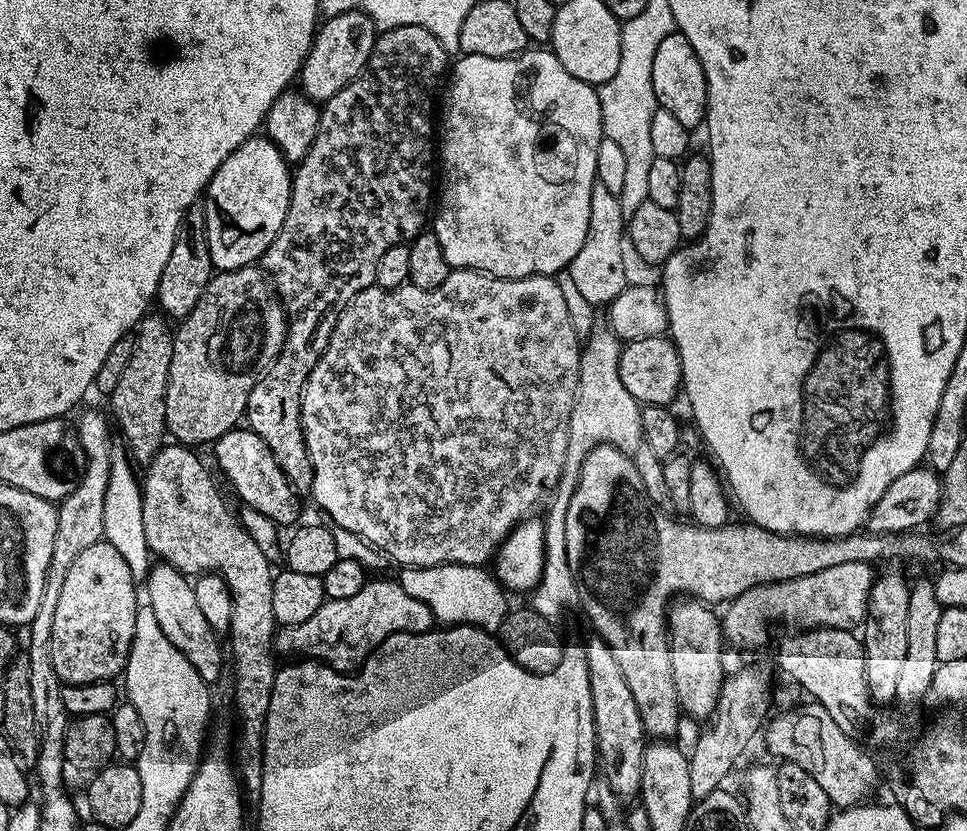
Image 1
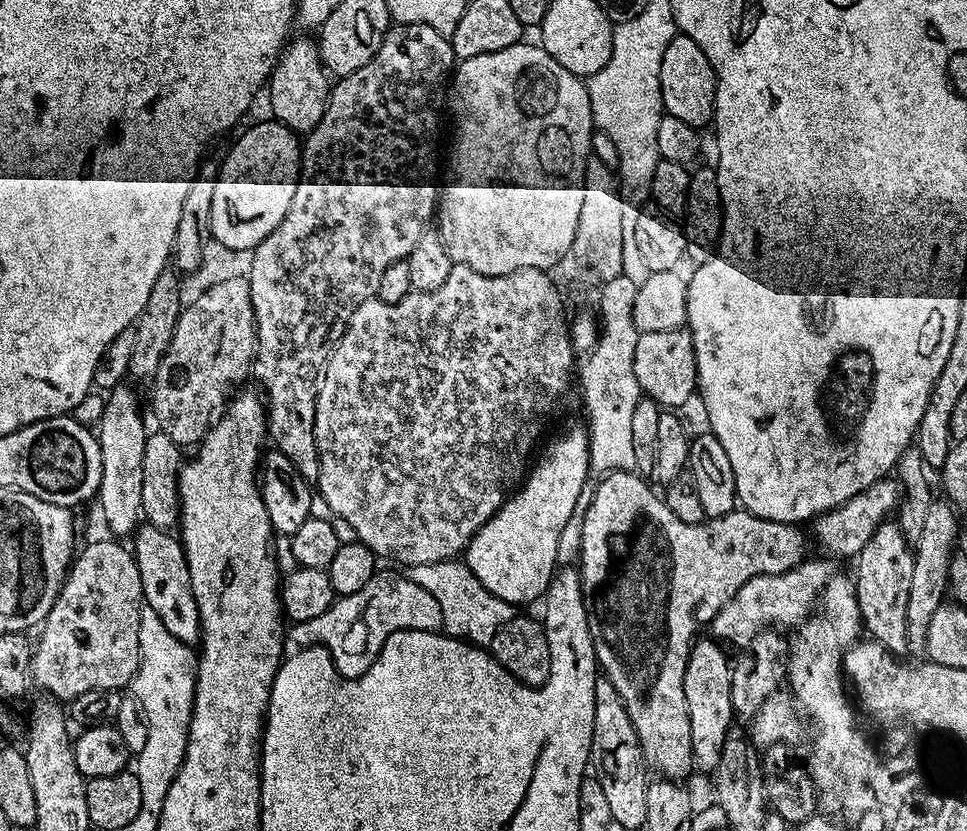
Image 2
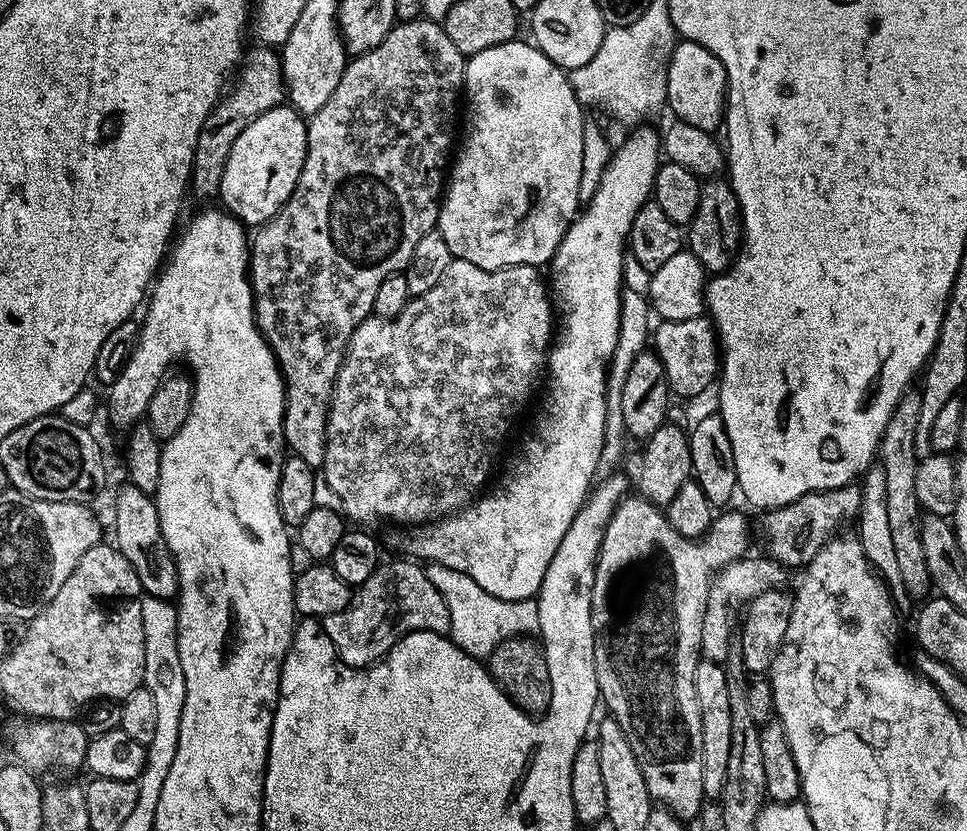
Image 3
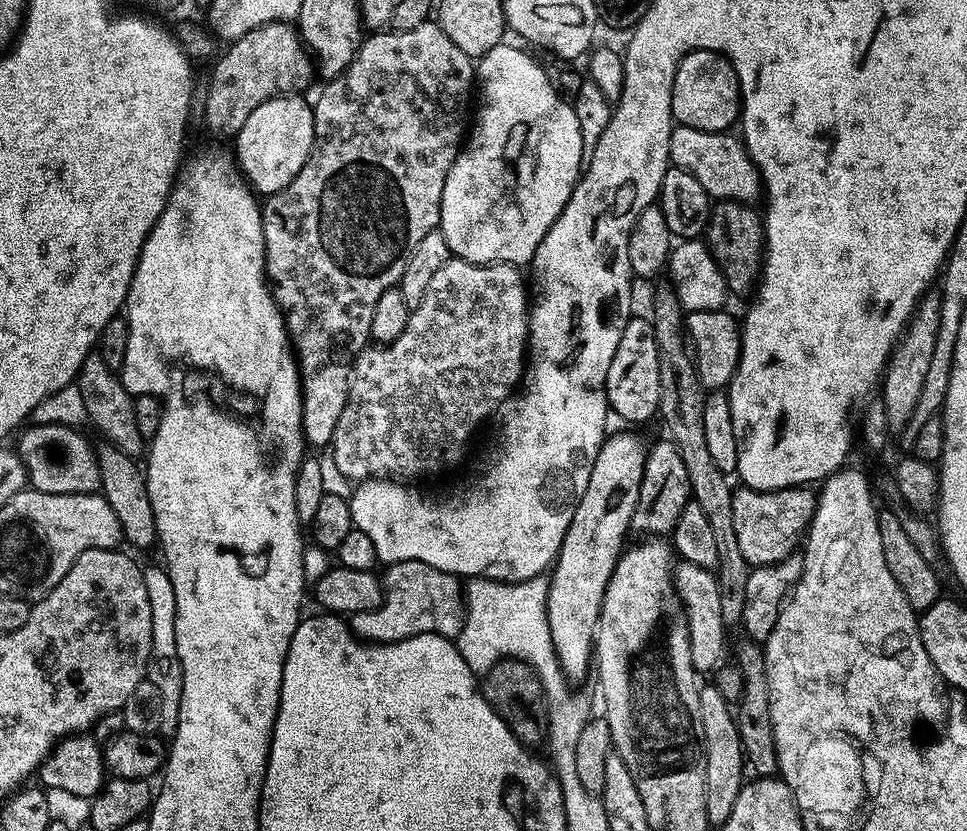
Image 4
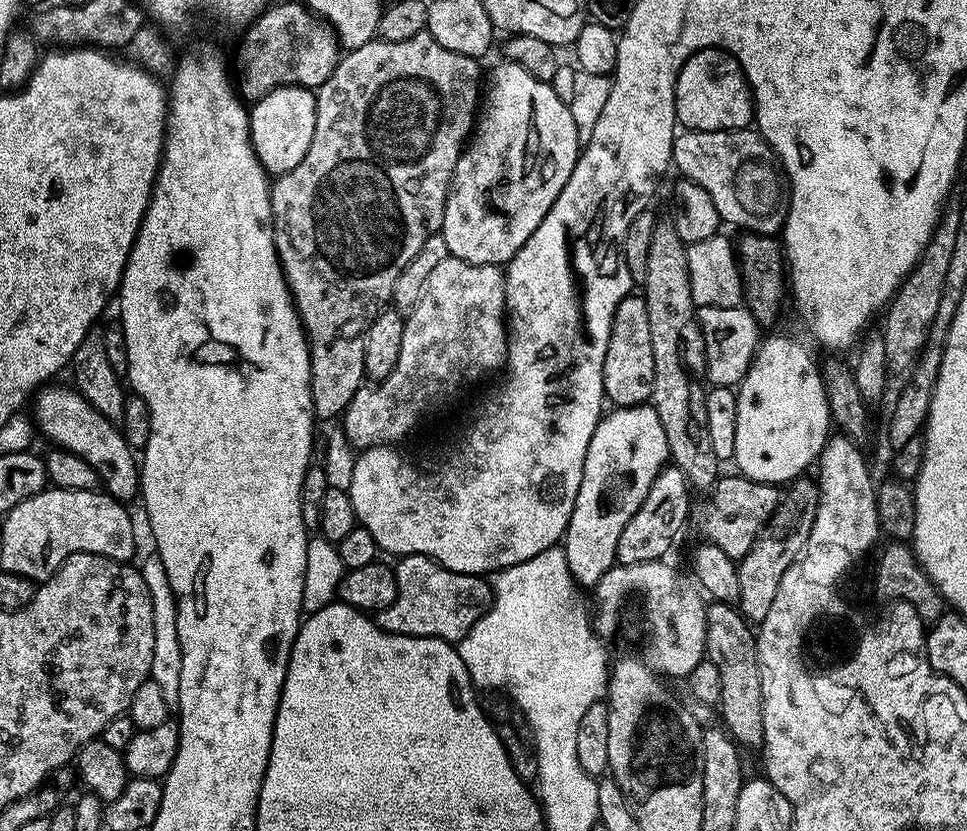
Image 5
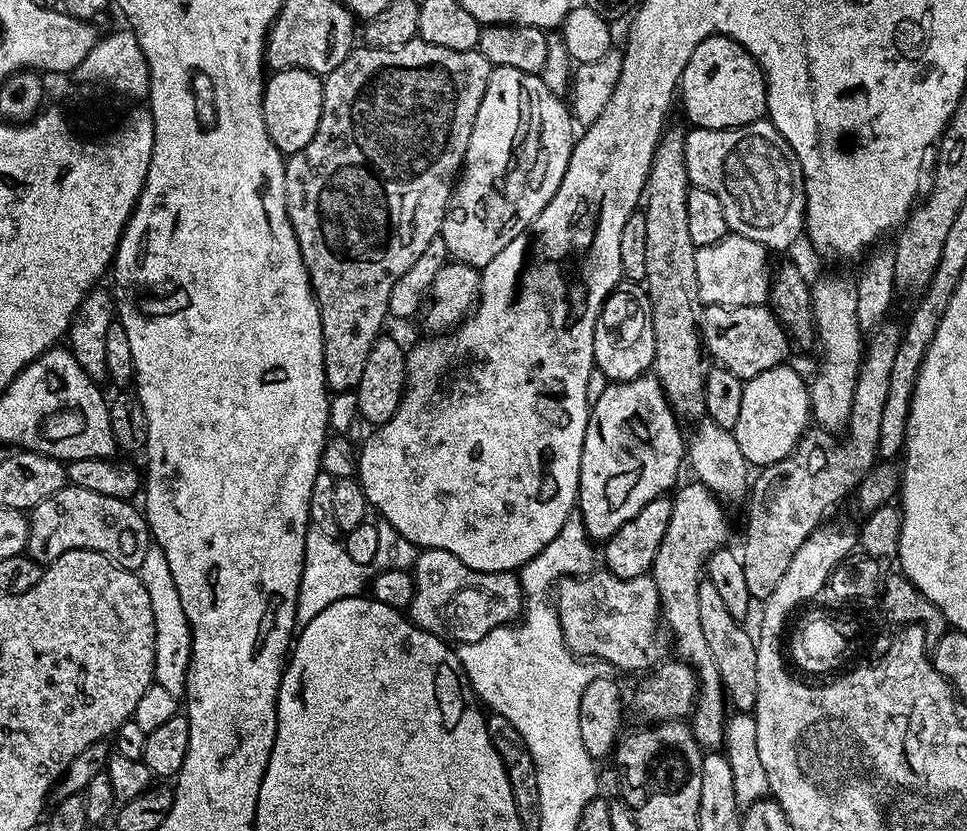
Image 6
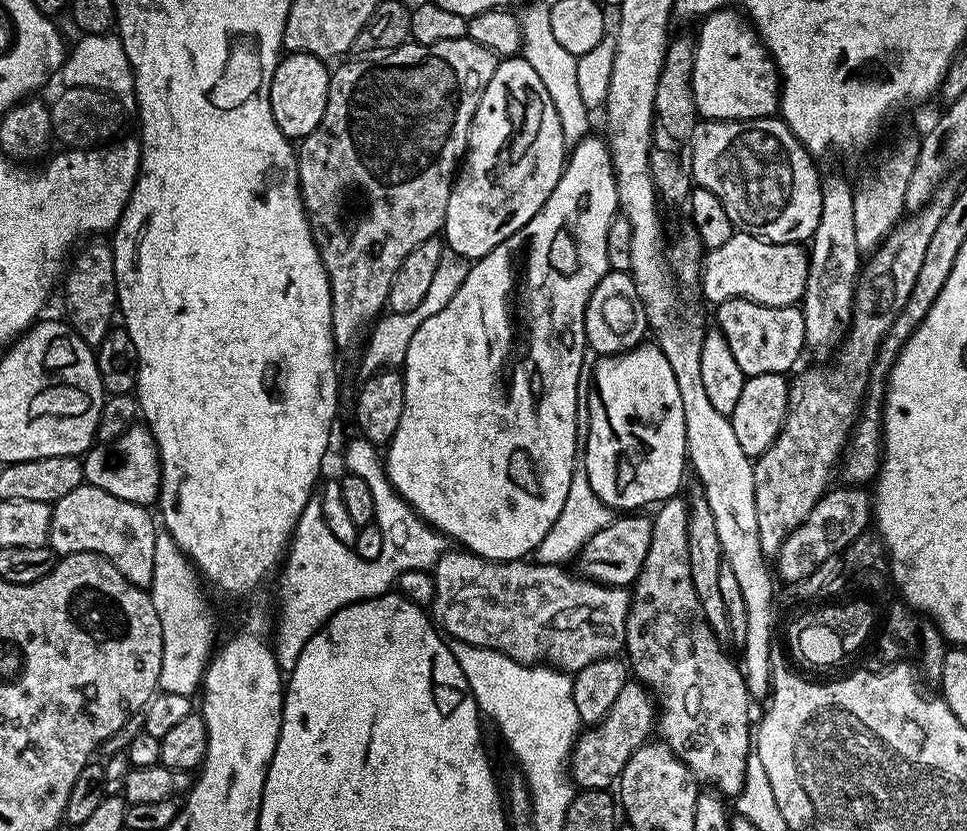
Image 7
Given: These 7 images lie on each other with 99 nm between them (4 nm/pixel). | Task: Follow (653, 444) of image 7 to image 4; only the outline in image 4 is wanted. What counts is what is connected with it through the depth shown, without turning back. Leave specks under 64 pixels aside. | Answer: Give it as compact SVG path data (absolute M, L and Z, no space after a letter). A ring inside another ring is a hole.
M620 432L617 436L609 435L605 439L604 445L598 450L598 458L594 458L594 470L590 470L590 482L586 482L586 494L582 494L582 502L578 502L574 510L574 518L562 538L560 552L556 555L554 567L550 572L548 594L554 598L556 656L560 659L560 669L572 682L582 679L587 672L589 675L590 665L594 660L594 637L600 618L600 607L612 572L616 569L616 562L625 547L624 535L629 535L632 526L640 479L644 473L645 455L645 445L640 445L639 438L631 436L628 432Z

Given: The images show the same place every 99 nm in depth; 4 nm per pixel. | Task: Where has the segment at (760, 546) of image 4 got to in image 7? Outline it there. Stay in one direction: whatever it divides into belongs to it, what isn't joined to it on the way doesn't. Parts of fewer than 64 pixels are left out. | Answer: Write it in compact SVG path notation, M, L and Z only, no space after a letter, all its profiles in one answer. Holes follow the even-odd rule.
M673 498L663 501L655 509L656 516L651 517L652 533L650 534L650 550L646 553L646 562L642 562L642 570L638 574L636 583L630 588L630 603L628 605L628 617L626 618L626 634L624 635L624 648L627 663L630 665L630 672L639 683L643 684L649 692L652 693L658 715L656 718L655 731L660 732L659 739L674 753L675 756L683 762L688 769L691 770L693 776L701 785L707 786L709 789L715 790L719 795L725 798L735 798L739 795L746 782L747 758L754 746L754 720L748 717L748 704L750 705L750 697L748 695L748 687L744 681L744 674L741 669L732 662L731 658L724 653L721 639L713 631L712 627L706 622L706 618L702 614L702 606L698 602L698 594L694 594L694 582L690 582L690 550L687 549L688 542L688 501L684 498Z

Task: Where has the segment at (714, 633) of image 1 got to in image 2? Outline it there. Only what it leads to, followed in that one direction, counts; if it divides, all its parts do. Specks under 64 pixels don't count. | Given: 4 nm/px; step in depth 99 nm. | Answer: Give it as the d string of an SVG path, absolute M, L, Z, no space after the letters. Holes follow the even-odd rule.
M697 639L690 650L690 658L686 662L686 710L690 718L690 742L692 758L697 769L708 774L715 773L722 746L726 742L726 734L734 726L734 713L730 702L730 682L732 670L730 656L715 639Z

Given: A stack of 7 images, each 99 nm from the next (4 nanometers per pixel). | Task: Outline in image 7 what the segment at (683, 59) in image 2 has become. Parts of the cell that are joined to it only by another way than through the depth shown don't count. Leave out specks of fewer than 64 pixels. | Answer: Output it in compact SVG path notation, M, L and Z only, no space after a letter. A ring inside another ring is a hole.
M721 10L703 17L694 58L694 102L705 120L763 120L777 115L780 74L755 28L739 11Z

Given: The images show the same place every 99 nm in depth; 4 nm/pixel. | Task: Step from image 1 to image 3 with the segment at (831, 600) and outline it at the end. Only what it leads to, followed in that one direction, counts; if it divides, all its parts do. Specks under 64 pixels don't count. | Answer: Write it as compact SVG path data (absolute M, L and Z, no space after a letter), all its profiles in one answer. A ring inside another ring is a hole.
M745 554L729 564L713 579L712 589L706 602L706 614L702 618L702 646L700 651L703 659L723 664L730 654L730 646L734 642L734 624L732 628L732 611L742 602L749 602L756 596L771 588L781 587L785 582L786 569L778 560L767 554L752 556Z

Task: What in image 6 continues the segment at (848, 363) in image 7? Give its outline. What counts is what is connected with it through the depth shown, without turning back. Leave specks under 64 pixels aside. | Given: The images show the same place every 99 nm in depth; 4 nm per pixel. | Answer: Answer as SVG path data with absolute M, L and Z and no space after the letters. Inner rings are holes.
M885 323L867 337L846 429L848 441L844 448L836 448L832 441L835 439L829 433L809 430L785 460L761 467L760 477L751 481L742 559L746 570L746 587L753 601L762 602L774 594L774 586L778 586L782 574L786 574L802 542L806 542L821 527L823 520L820 519L847 492L849 495L855 490L869 470L876 467L880 454L882 410L886 410L886 398L890 394L890 370L894 370L894 358L902 339L901 325L892 323Z

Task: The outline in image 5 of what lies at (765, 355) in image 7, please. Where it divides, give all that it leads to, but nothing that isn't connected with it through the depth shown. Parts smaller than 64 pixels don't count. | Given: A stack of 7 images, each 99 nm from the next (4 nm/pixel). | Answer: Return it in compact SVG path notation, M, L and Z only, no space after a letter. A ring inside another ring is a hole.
M744 306L697 308L694 313L694 320L700 330L707 379L716 386L739 385L744 375L747 374L748 367L752 365L757 348L760 347L761 325L756 323L751 312Z

